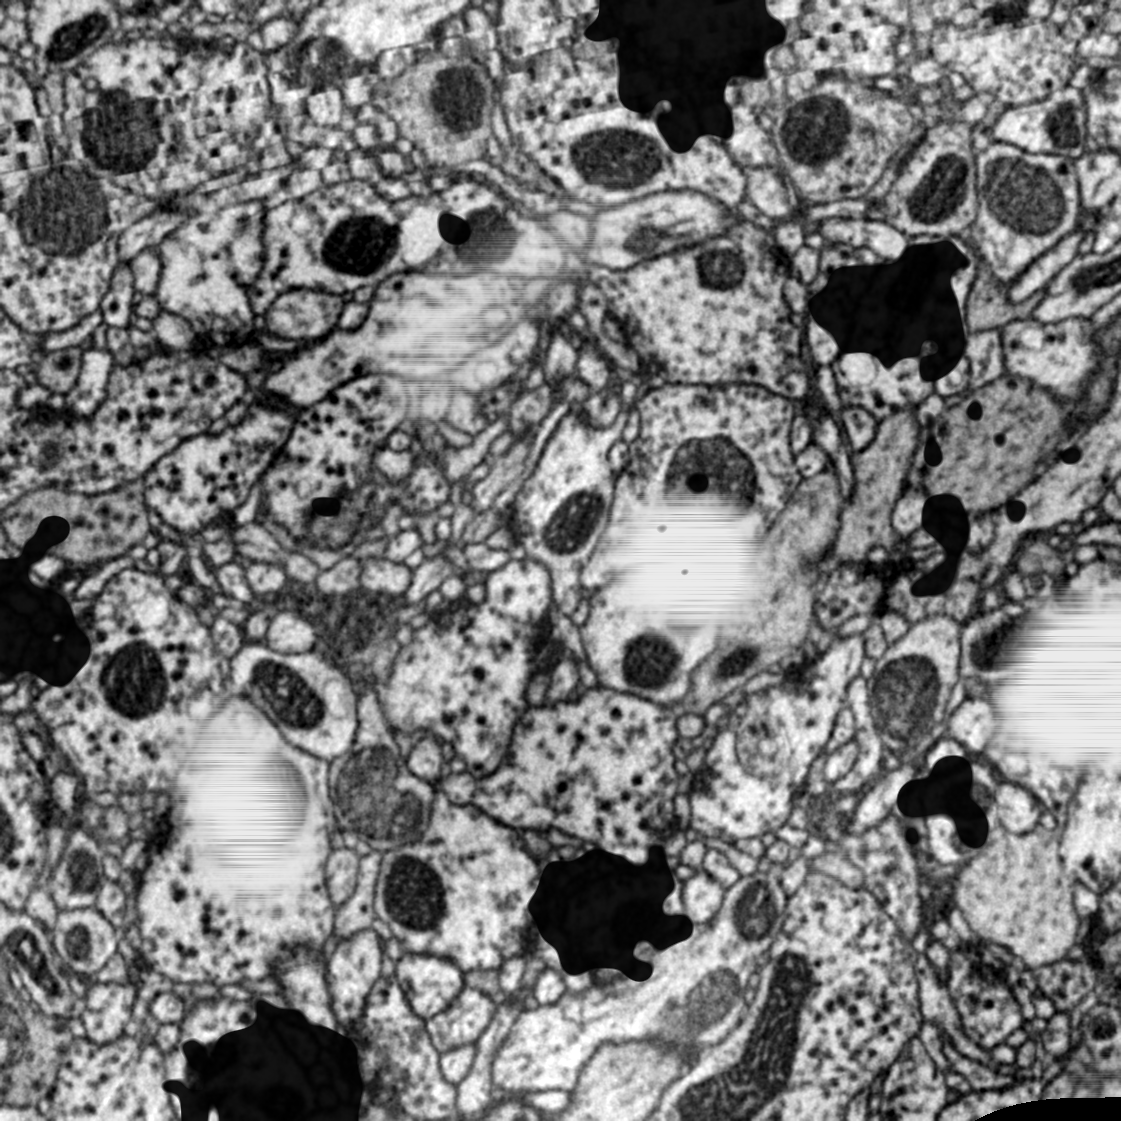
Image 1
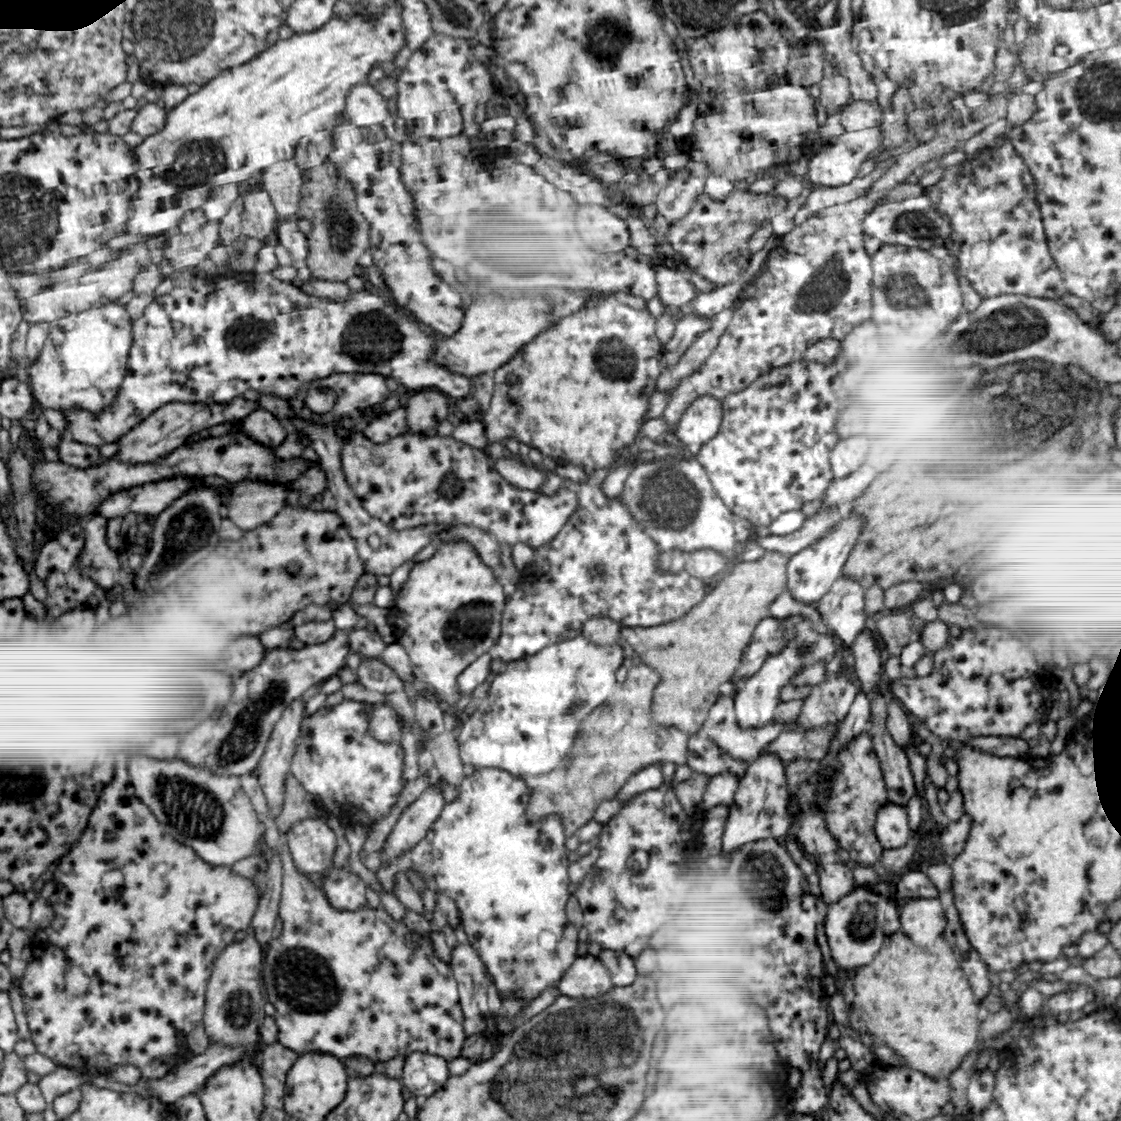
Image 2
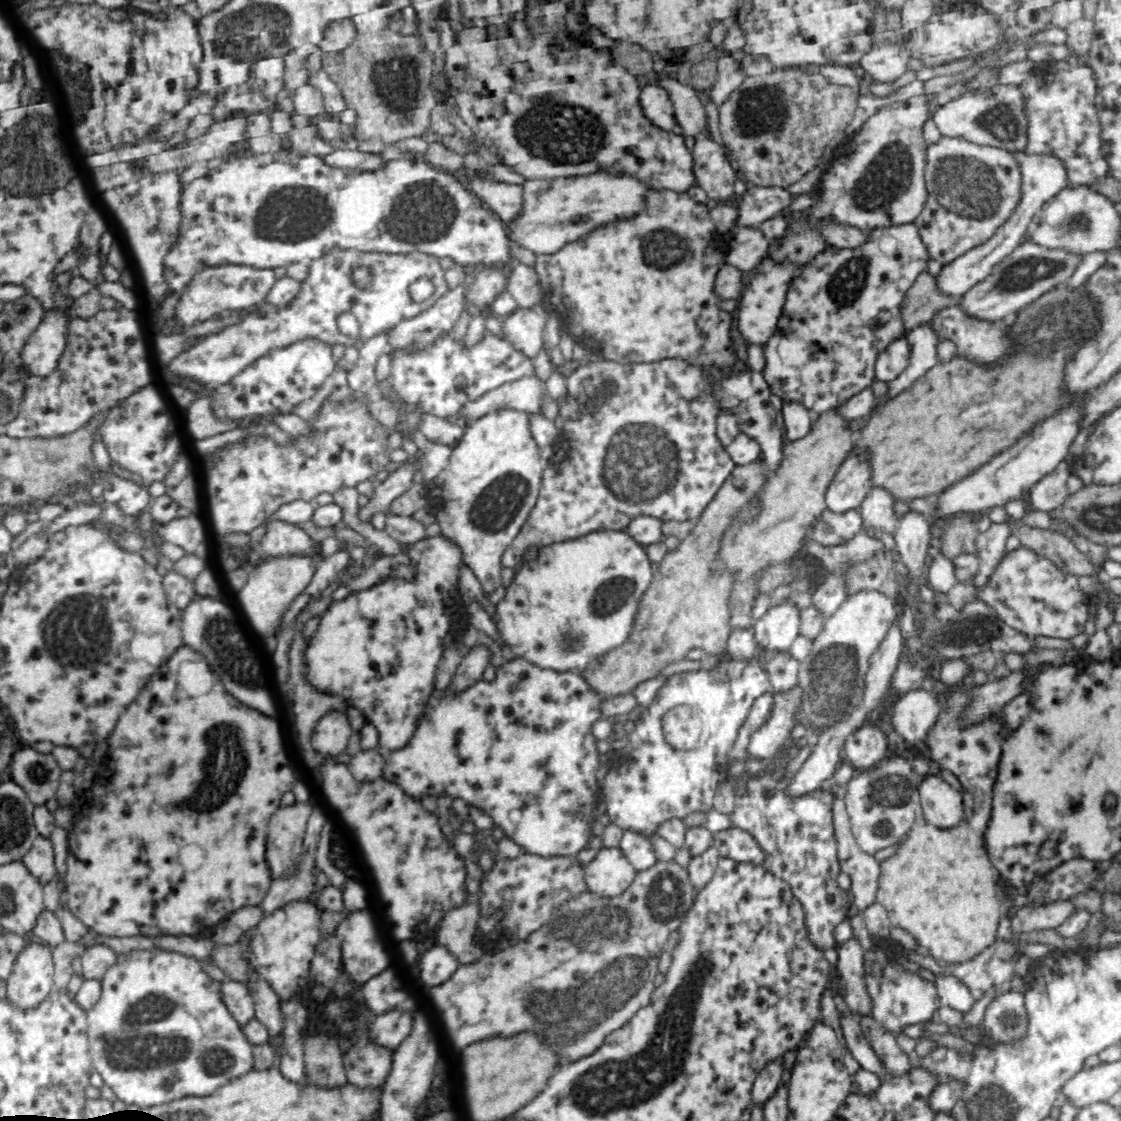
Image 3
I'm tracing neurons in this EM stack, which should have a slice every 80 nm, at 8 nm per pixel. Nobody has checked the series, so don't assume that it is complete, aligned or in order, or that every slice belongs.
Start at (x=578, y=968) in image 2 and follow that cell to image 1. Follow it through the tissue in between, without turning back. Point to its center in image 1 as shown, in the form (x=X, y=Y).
(x=703, y=896)

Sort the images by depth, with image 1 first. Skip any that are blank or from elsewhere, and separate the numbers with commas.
1, 3, 2

